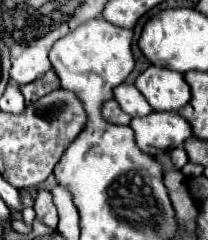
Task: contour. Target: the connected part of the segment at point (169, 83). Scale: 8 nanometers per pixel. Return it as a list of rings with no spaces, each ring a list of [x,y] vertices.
[[[146,68],[136,78],[134,86],[154,110],[178,112],[190,100],[190,86],[184,82],[184,76],[166,68]]]

